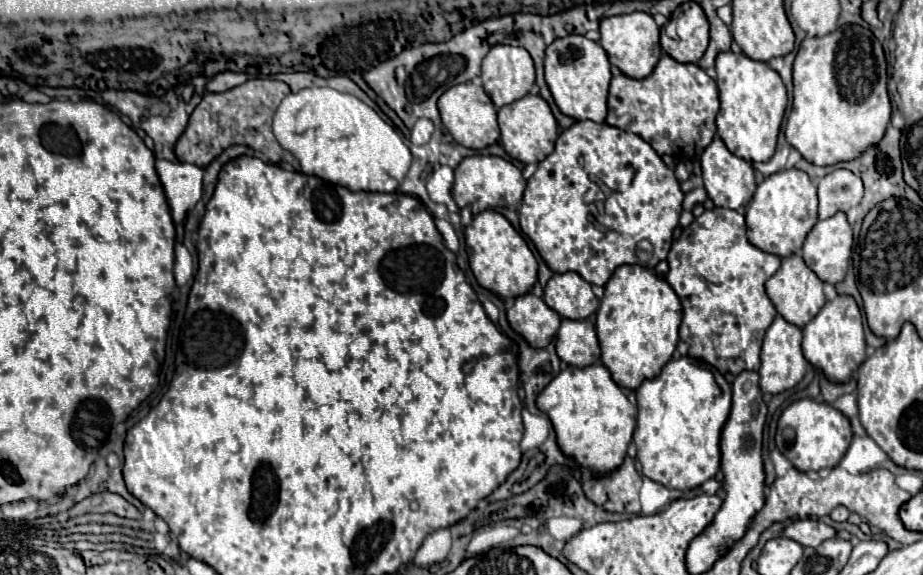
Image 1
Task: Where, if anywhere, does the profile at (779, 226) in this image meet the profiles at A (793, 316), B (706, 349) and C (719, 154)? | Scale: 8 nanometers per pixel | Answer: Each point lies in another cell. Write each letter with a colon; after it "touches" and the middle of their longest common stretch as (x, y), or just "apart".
A: touches (792, 254)
B: touches (754, 244)
C: touches (752, 196)

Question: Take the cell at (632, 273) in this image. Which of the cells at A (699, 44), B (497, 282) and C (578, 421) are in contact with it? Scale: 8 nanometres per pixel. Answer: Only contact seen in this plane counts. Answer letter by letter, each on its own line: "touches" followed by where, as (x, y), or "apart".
A: apart
B: apart
C: touches (612, 377)

